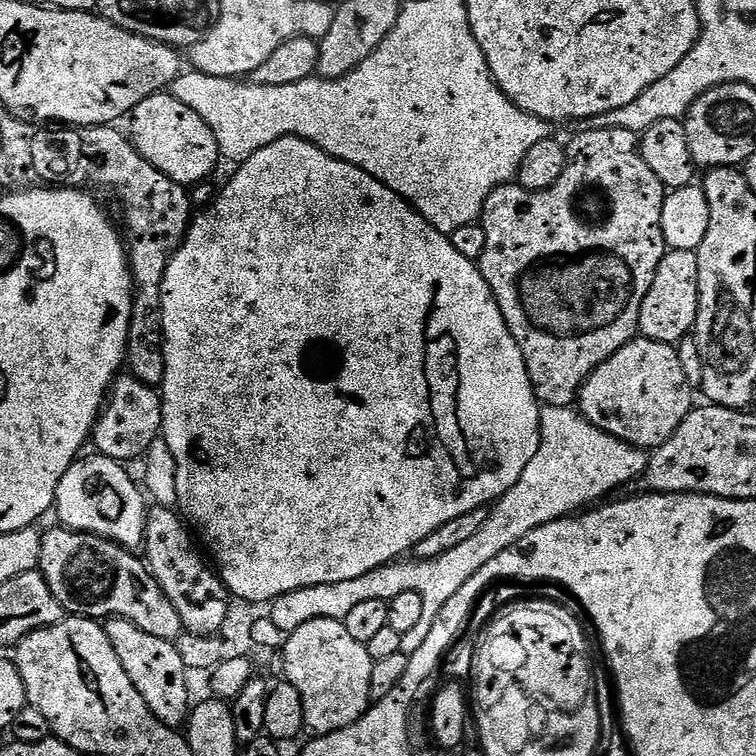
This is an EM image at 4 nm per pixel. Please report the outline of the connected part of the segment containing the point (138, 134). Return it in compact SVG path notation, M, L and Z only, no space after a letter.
M170 92L153 93L130 114L130 139L146 161L176 183L190 188L205 183L220 163L220 147L213 131L197 113Z

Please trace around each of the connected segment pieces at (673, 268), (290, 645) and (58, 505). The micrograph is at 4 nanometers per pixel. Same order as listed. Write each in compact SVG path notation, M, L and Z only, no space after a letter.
M690 250L665 251L654 282L642 302L639 335L645 340L679 345L696 327L698 314L698 258Z
M315 620L306 622L306 626L298 626L282 647L285 658L285 674L287 683L302 694L302 710L304 711L305 729L313 737L325 736L331 732L341 732L346 726L358 722L370 707L370 680L374 661L368 653L368 645L358 642L346 630L342 620Z
M99 454L88 455L81 455L70 470L62 474L56 491L54 516L60 519L57 521L63 527L101 536L129 550L139 549L146 539L144 531L148 525L146 496L141 485L132 481L121 461Z

